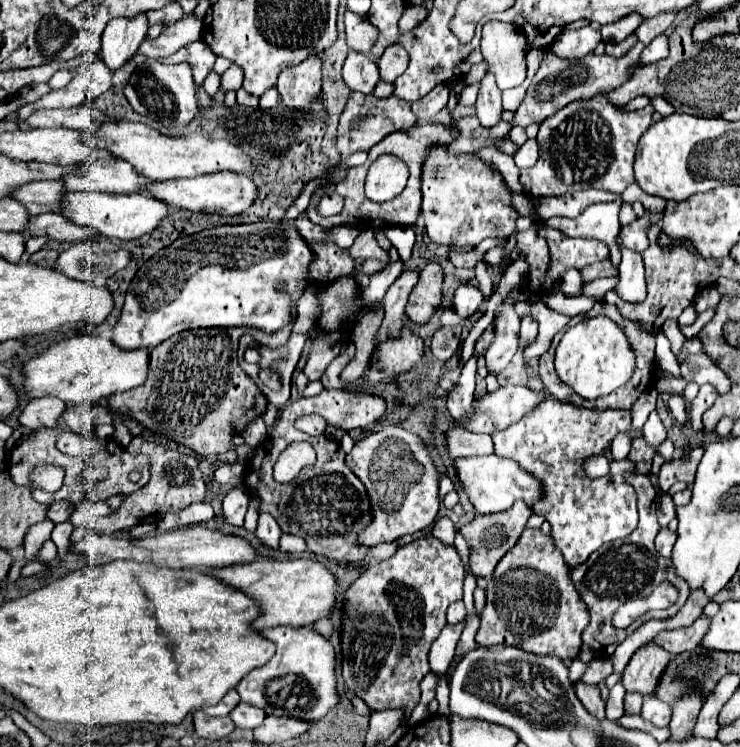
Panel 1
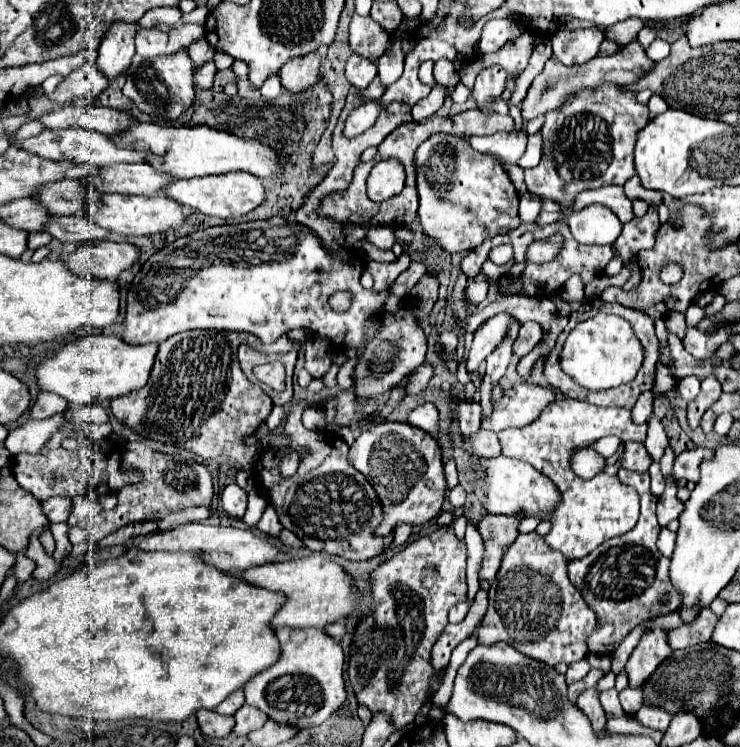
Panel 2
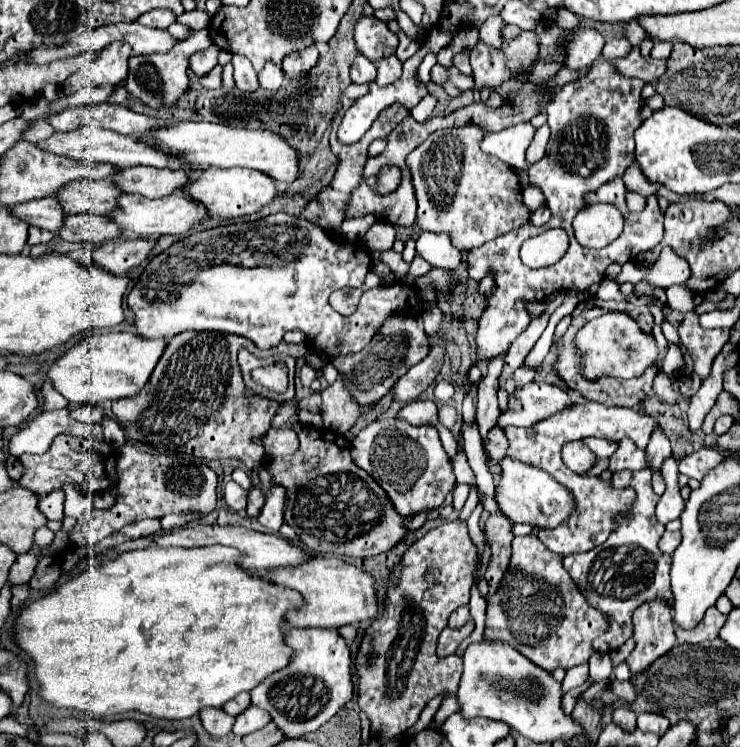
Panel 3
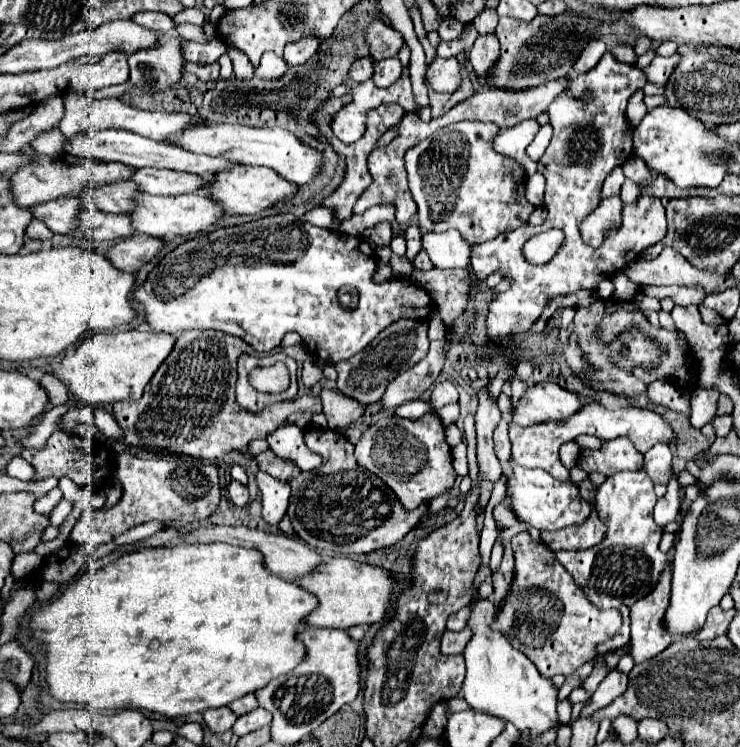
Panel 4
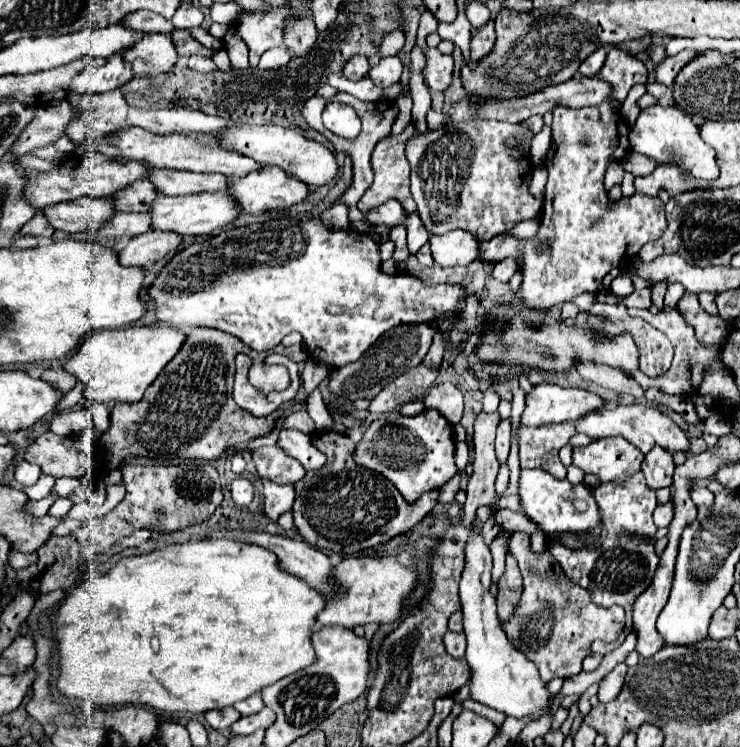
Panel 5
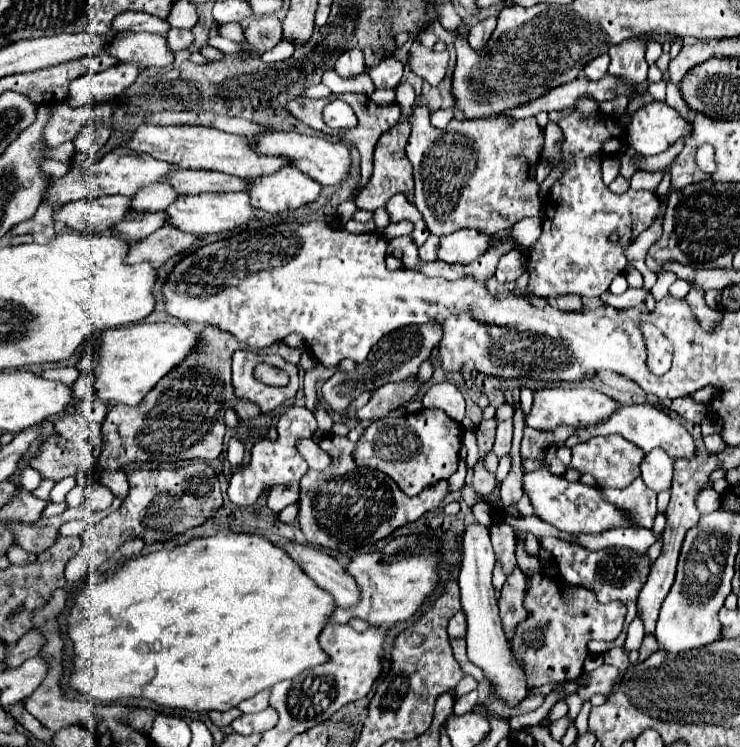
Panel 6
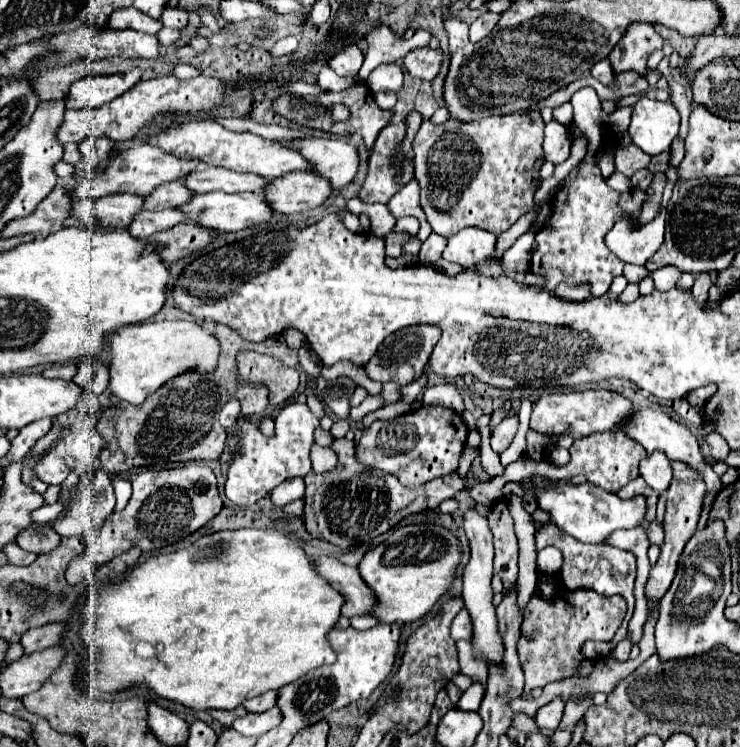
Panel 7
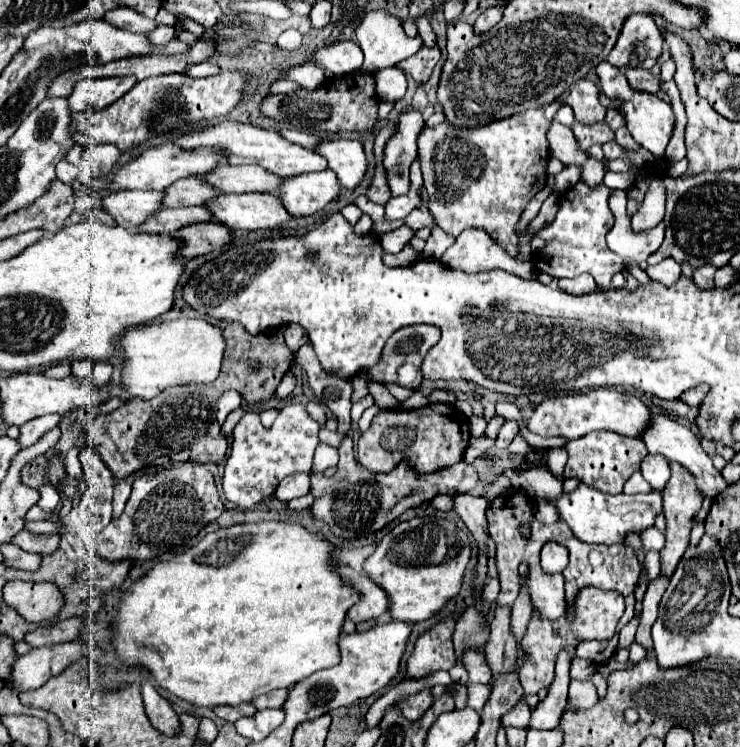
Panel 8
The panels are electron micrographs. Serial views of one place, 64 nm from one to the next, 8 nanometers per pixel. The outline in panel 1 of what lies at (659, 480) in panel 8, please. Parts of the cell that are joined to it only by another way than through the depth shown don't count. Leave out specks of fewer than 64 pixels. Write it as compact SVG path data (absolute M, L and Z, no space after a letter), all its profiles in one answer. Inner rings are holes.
M652 412L650 418L648 418L648 422L644 424L644 440L646 440L648 446L652 446L652 448L656 448L656 450L658 450L658 446L666 440L666 428L664 428L664 424L660 422L658 412Z

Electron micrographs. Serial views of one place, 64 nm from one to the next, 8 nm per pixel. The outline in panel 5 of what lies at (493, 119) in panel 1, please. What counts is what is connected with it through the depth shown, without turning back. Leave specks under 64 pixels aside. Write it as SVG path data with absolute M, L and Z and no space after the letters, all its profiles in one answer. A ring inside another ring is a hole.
M488 22L480 28L476 28L476 34L472 36L472 42L470 42L470 56L472 60L480 60L484 58L492 48L494 48L494 22Z

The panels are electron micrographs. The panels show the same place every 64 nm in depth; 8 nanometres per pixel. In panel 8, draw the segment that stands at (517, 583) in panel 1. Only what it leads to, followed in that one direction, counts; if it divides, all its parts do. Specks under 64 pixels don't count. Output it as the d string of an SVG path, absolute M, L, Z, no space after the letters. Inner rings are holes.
M586 586L579 591L576 596L576 618L574 622L568 622L564 616L558 618L556 622L552 620L538 620L532 616L528 624L528 632L522 638L522 648L526 650L526 660L524 666L520 668L520 684L524 688L526 696L538 694L538 690L548 688L554 680L555 662L561 650L570 652L572 659L576 657L576 645L580 640L609 640L614 636L616 622L620 620L624 612L624 598L616 590L602 590L596 586Z

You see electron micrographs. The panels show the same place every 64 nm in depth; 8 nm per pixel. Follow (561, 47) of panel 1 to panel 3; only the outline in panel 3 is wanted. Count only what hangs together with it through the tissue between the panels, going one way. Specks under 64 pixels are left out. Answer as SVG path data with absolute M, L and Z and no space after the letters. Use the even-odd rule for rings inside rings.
M580 30L574 38L570 38L570 48L566 56L566 66L570 70L590 68L592 62L602 54L604 38L596 30Z

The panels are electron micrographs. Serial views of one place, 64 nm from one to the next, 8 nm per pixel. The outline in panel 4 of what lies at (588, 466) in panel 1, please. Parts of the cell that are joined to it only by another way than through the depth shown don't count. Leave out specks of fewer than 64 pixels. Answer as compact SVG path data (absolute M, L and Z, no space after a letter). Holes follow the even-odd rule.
M566 442L560 448L560 458L562 458L562 464L566 468L572 468L576 464L576 452L580 452L580 446L576 442Z

